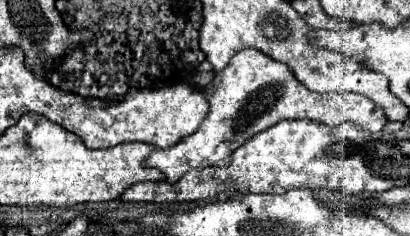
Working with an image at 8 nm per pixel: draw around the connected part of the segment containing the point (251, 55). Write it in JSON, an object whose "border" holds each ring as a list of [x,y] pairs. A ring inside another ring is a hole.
{"border":[[[254,48],[240,50],[222,72],[214,74],[214,80],[204,86],[202,92],[210,104],[210,110],[200,128],[166,150],[152,150],[144,160],[144,166],[158,168],[166,176],[168,184],[178,182],[190,170],[202,170],[206,166],[228,166],[236,148],[256,136],[256,132],[262,132],[282,120],[310,120],[326,126],[352,122],[368,132],[380,132],[386,124],[384,112],[380,108],[376,110],[372,100],[366,96],[350,92],[312,92],[294,80],[292,72],[282,62],[276,62]]]}

